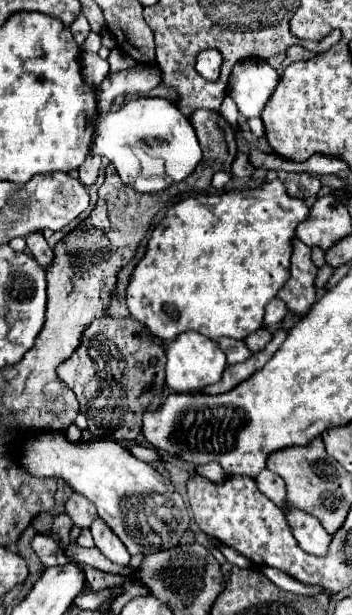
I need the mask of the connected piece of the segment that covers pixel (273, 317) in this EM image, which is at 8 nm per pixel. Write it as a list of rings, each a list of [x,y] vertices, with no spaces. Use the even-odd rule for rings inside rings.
[[[274,298],[268,306],[266,306],[266,316],[264,316],[264,324],[266,326],[274,326],[274,324],[278,324],[284,316],[286,316],[286,312],[288,312],[288,306],[286,306],[286,302],[282,302],[280,298]]]

